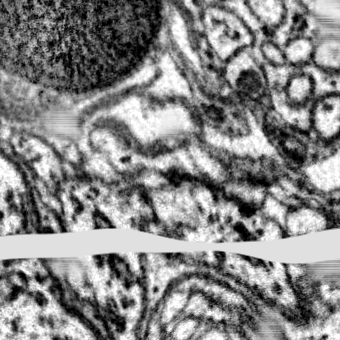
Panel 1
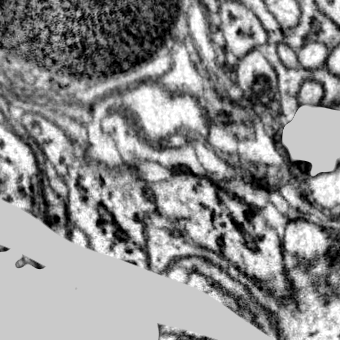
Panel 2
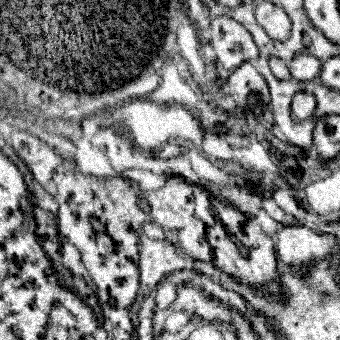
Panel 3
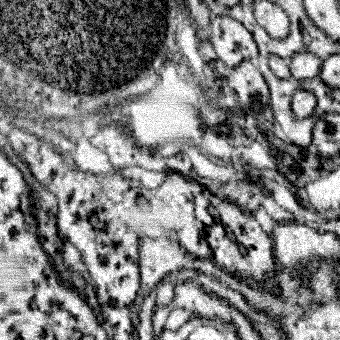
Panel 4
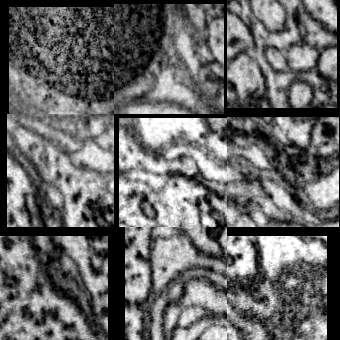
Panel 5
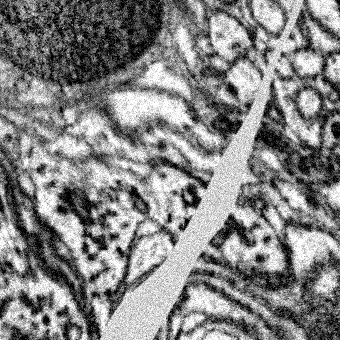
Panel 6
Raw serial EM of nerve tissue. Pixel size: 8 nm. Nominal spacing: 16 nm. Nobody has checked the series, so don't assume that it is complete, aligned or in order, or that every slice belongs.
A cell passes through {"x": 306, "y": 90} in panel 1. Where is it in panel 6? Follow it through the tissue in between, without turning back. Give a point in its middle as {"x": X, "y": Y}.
{"x": 310, "y": 103}

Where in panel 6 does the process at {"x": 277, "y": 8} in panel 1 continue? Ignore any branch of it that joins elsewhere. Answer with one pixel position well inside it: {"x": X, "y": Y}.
{"x": 269, "y": 15}

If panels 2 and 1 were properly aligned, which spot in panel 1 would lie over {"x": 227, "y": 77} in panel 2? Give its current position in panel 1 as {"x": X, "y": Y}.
{"x": 215, "y": 76}

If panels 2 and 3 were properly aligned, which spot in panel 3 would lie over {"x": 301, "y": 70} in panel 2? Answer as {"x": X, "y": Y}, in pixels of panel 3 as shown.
{"x": 293, "y": 84}

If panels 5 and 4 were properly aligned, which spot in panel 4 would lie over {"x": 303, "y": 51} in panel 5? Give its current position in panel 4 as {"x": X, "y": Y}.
{"x": 306, "y": 57}

